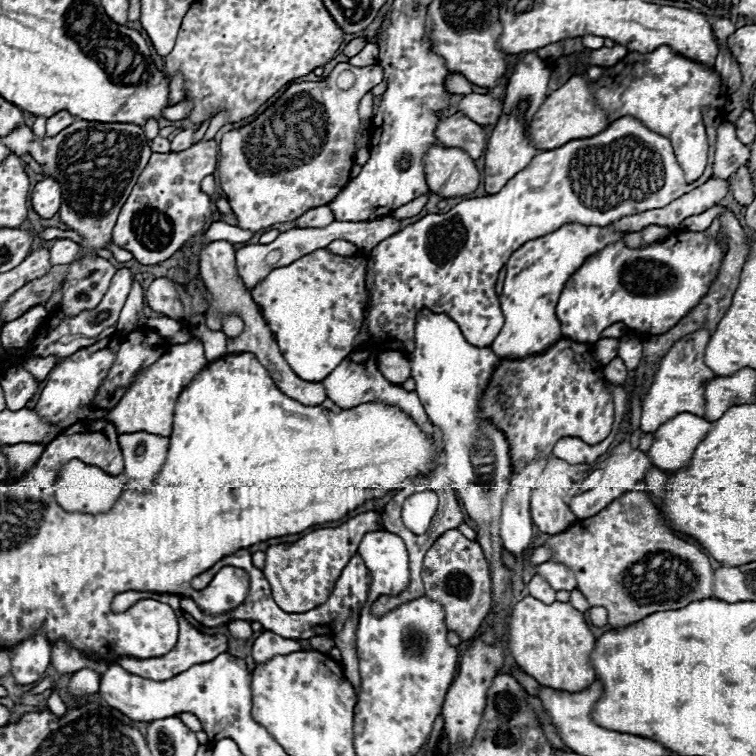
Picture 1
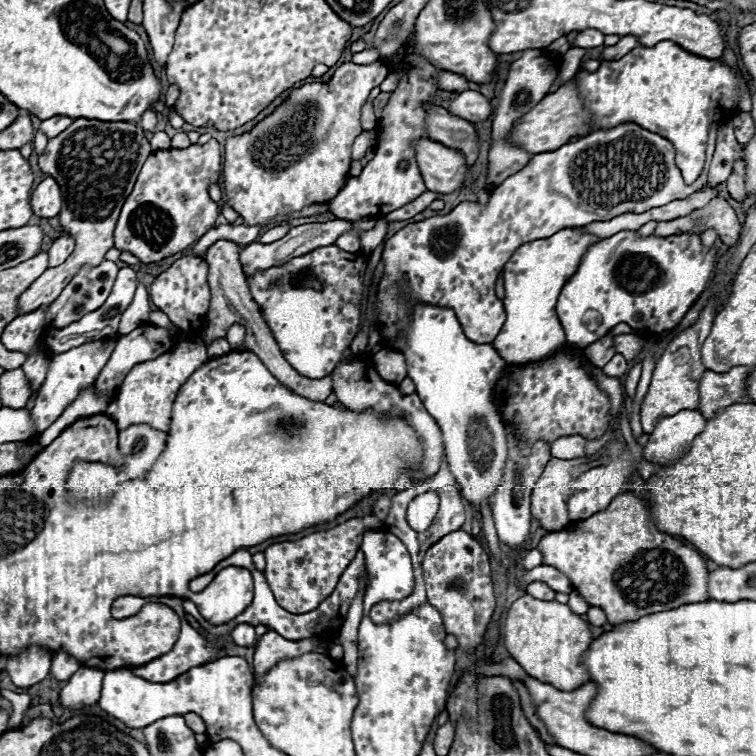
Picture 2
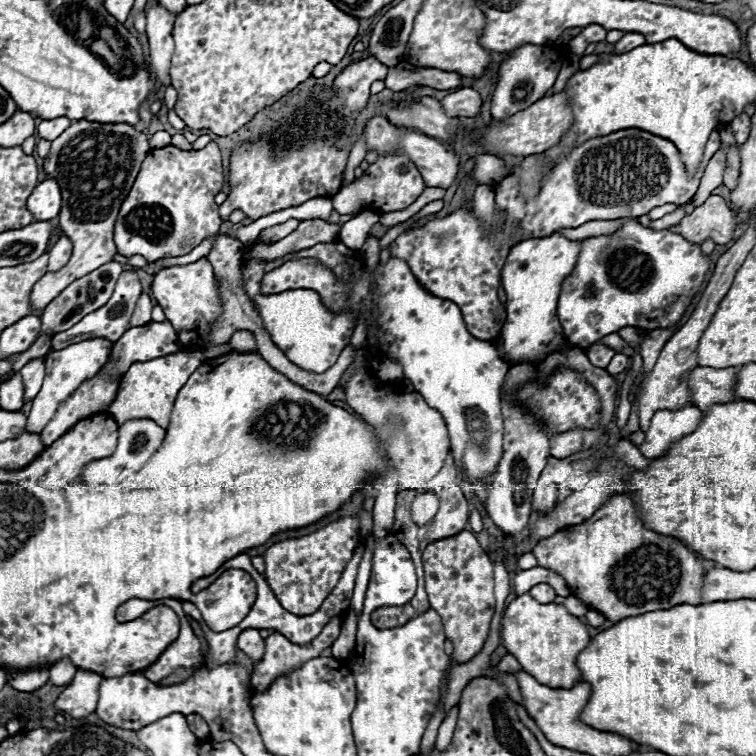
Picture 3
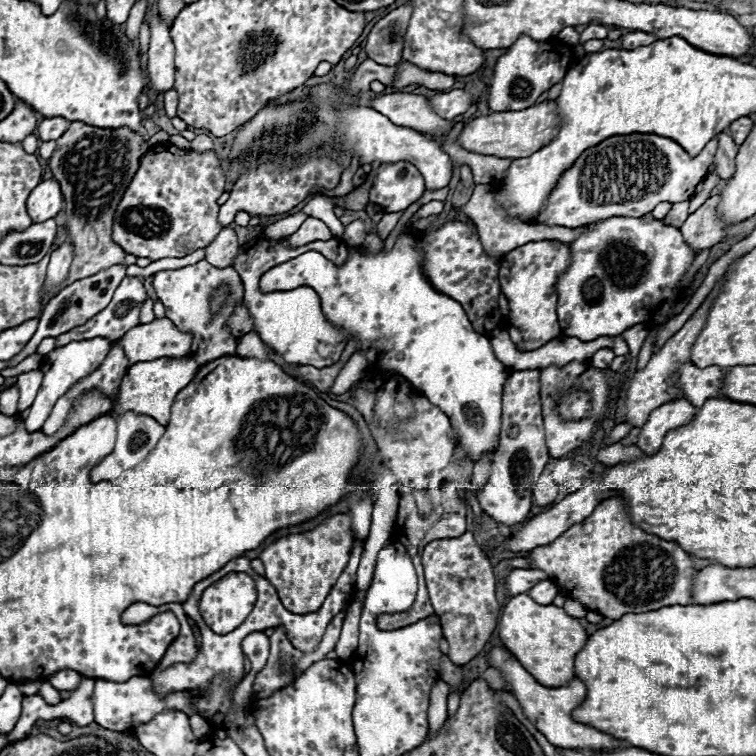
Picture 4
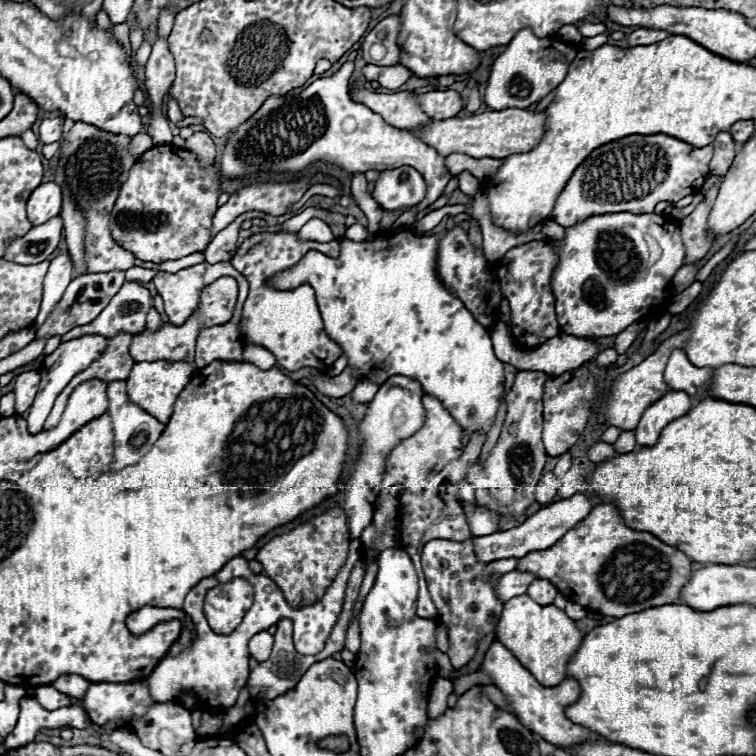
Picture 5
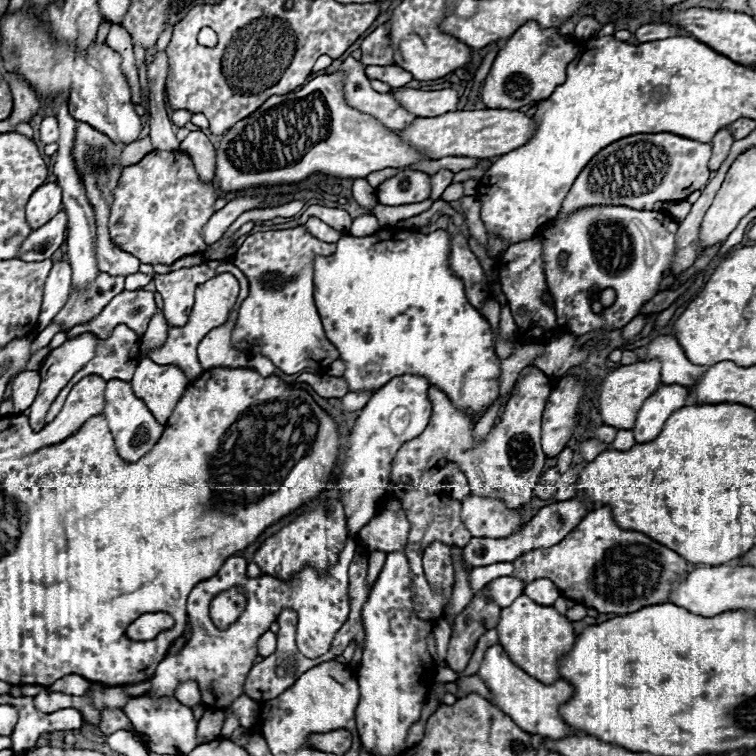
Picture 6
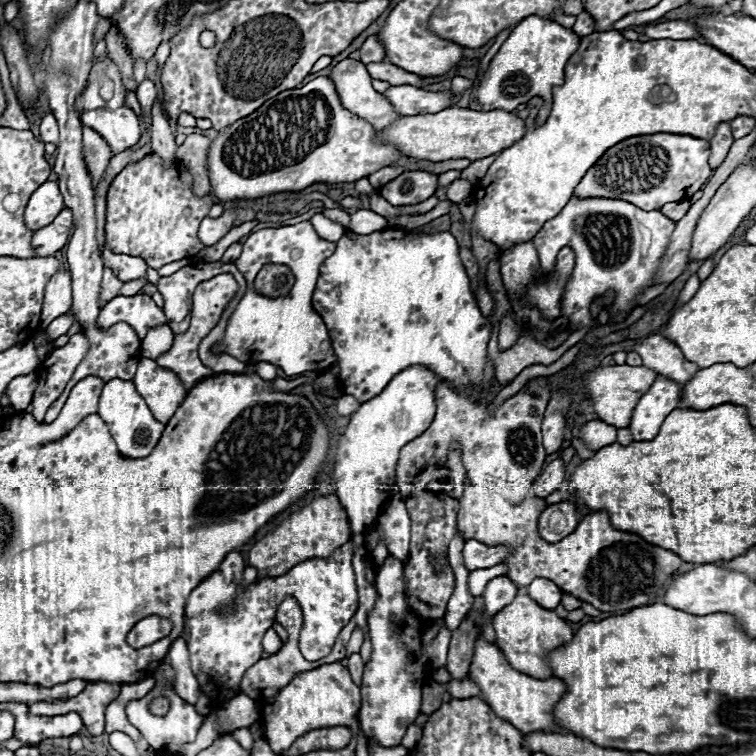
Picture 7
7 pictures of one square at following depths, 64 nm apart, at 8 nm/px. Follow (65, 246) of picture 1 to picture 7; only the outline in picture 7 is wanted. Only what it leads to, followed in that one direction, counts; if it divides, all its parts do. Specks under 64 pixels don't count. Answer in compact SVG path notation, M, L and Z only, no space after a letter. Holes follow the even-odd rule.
M60 268L50 282L46 284L44 292L44 306L42 306L42 324L44 330L54 318L68 312L72 306L72 290L70 290L70 272L66 268Z

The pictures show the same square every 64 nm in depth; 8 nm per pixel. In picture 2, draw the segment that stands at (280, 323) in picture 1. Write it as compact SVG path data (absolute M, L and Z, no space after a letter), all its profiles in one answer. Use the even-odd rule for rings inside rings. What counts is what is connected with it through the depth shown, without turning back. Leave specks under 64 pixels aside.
M324 246L308 252L306 256L298 256L290 260L284 266L268 268L266 272L258 272L258 276L252 276L248 280L250 292L254 300L258 302L264 320L268 322L284 358L292 364L292 368L304 376L304 378L324 378L328 376L340 362L342 354L348 350L350 342L354 340L358 328L360 328L360 304L364 298L364 270L366 270L366 258L362 252L348 254L338 250L336 246ZM288 276L312 276L322 280L322 288L316 290L312 286L300 286L300 284L288 284Z

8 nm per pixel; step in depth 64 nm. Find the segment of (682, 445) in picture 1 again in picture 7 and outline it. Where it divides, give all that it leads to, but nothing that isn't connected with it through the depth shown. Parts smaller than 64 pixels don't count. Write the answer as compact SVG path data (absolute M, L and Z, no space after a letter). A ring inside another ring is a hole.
M658 376L656 382L652 384L650 392L646 392L640 402L636 404L632 412L632 422L630 422L630 432L636 442L642 440L652 440L664 418L676 410L682 402L682 388L674 380L666 380L664 376Z

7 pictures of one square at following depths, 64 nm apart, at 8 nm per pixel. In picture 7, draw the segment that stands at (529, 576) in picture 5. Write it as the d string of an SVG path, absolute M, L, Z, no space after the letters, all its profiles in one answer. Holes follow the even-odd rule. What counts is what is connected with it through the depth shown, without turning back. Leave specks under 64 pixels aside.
M498 576L490 580L482 592L482 610L486 612L486 616L492 616L494 612L510 604L510 600L514 600L516 594L518 594L518 586L510 578Z

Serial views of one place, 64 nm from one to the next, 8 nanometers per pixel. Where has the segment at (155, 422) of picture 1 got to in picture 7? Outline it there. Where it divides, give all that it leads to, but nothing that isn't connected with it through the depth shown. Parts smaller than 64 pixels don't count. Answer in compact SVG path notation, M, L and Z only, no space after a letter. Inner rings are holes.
M140 358L138 370L132 382L138 394L146 400L154 418L162 424L170 420L178 404L182 404L182 396L186 396L186 388L182 386L182 380L178 378L178 374L158 366L150 358Z

